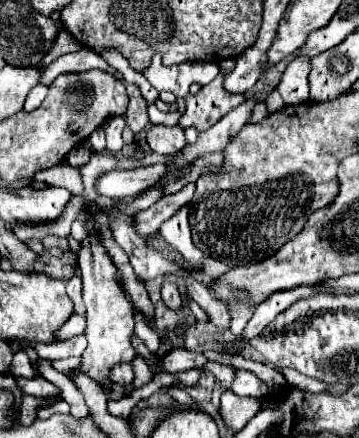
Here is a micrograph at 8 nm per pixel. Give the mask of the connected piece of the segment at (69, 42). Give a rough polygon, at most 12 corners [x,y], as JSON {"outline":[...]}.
{"outline":[[62,29],[44,55],[42,65],[50,65],[58,55],[78,51],[82,45]]}

